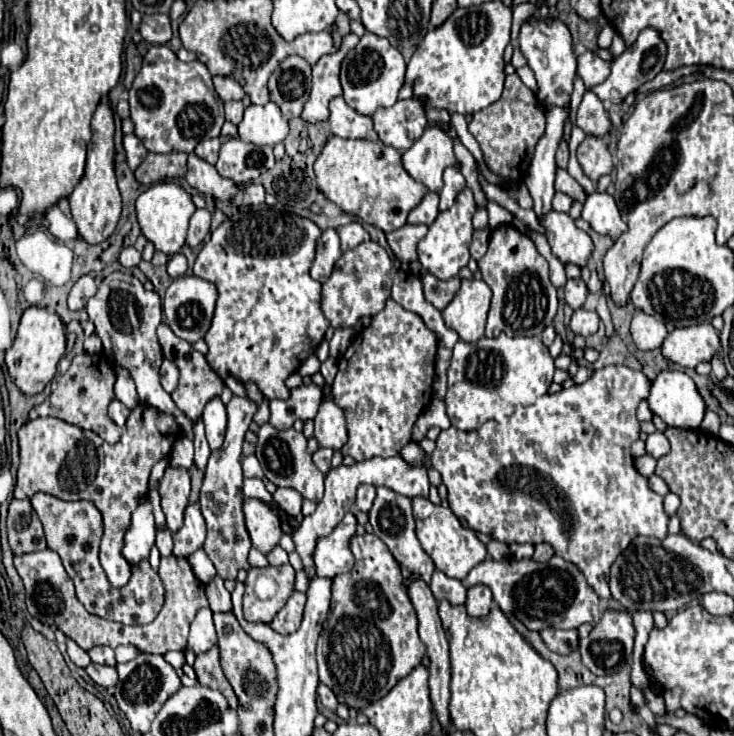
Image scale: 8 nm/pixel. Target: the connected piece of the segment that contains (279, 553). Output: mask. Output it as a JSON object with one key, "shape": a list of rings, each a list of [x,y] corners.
{"shape":[[[277,545],[277,547],[267,555],[267,559],[269,559],[269,565],[273,565],[273,567],[281,567],[281,565],[287,563],[287,553]]]}

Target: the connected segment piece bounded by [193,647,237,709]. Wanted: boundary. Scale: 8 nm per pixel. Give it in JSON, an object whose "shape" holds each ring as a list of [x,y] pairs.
{"shape":[[[213,647],[209,649],[207,653],[203,655],[197,655],[197,661],[195,661],[195,673],[197,673],[197,681],[209,689],[217,689],[221,691],[227,701],[229,701],[229,707],[231,709],[237,709],[237,695],[233,693],[227,677],[223,675],[223,669],[219,665],[219,649]]]}

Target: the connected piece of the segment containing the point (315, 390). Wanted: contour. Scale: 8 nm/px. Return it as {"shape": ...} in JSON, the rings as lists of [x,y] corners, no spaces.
{"shape":[[[315,383],[295,387],[289,391],[287,399],[273,399],[271,401],[269,425],[283,431],[283,429],[293,427],[293,423],[297,419],[301,419],[301,421],[313,419],[317,415],[321,401],[323,401],[323,393],[321,393],[321,387],[317,387]]]}

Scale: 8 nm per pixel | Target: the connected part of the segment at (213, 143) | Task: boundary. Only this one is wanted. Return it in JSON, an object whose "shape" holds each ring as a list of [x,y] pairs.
{"shape":[[[205,139],[195,147],[195,155],[205,159],[207,163],[215,165],[217,163],[217,155],[219,155],[219,139]]]}

